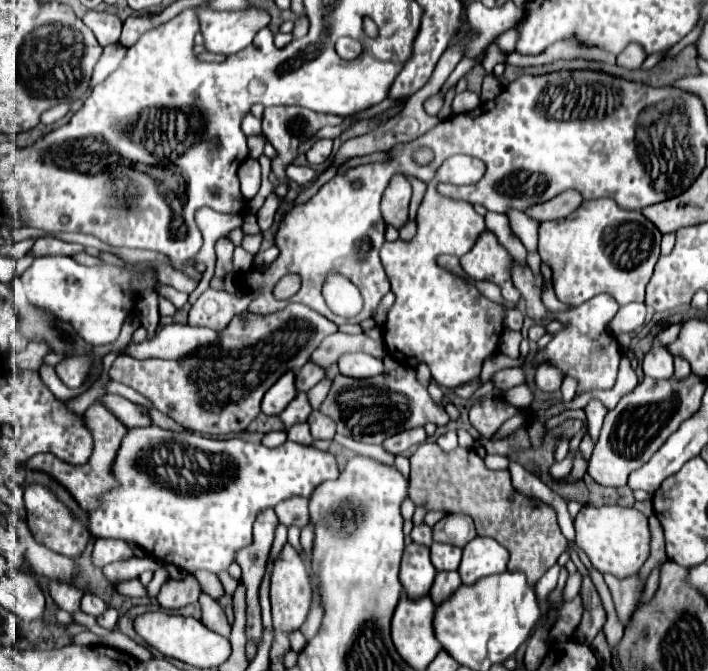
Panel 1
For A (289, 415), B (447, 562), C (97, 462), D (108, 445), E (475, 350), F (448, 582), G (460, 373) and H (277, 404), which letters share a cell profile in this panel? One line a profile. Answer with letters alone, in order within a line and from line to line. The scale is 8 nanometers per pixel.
A
B
C D
E G
F
H

